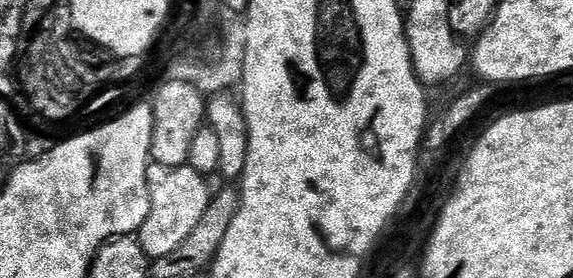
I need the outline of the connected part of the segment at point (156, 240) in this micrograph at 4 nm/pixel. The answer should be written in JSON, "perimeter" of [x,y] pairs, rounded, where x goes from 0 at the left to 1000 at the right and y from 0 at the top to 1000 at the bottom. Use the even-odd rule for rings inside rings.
{"perimeter":[[[267,583],[257,604],[257,676],[260,680],[260,759],[257,791],[250,791],[243,831],[243,867],[250,906],[260,932],[272,935],[284,921],[298,921],[340,835],[347,791],[354,791],[354,763],[365,745],[365,698],[360,629],[340,619],[328,590],[291,604],[284,590]]]}

